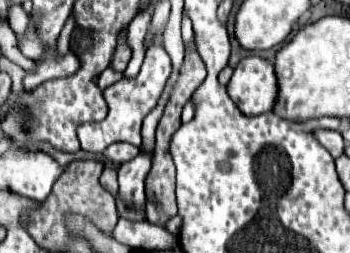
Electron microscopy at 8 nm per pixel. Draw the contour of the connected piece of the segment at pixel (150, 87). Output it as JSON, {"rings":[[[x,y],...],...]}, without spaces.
{"rings":[[[154,36],[146,50],[146,58],[144,58],[144,64],[142,64],[138,76],[122,78],[116,84],[102,90],[102,96],[108,104],[108,116],[100,122],[86,122],[86,124],[78,126],[80,150],[84,150],[88,154],[100,154],[106,146],[110,146],[114,142],[128,142],[128,144],[140,146],[142,120],[146,118],[146,114],[152,108],[156,108],[156,104],[164,92],[164,86],[168,84],[170,74],[172,74],[172,60],[160,42],[160,36]]]}

